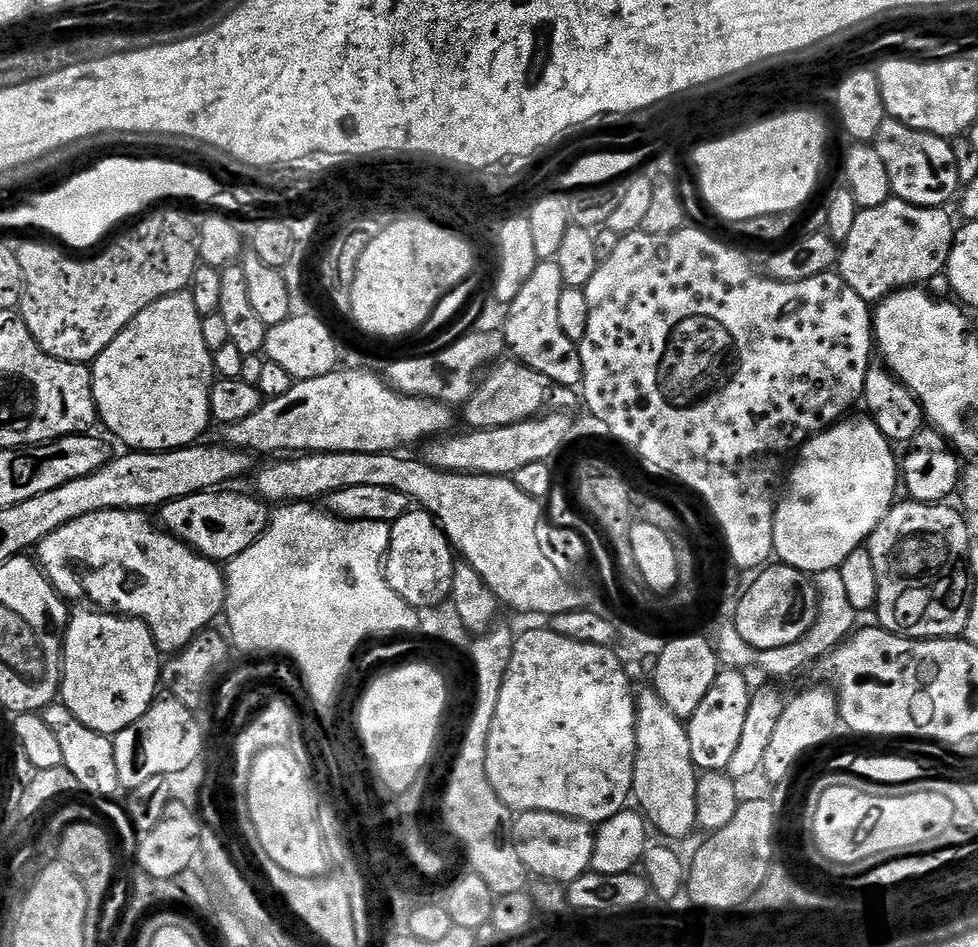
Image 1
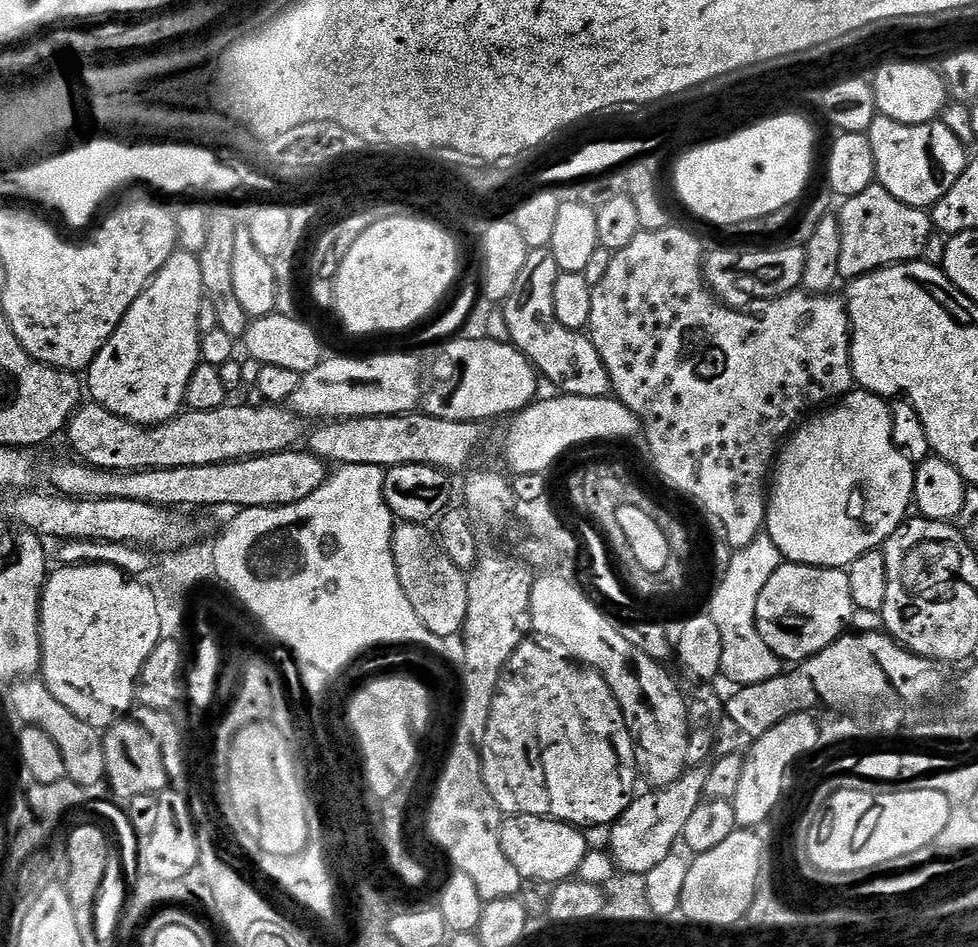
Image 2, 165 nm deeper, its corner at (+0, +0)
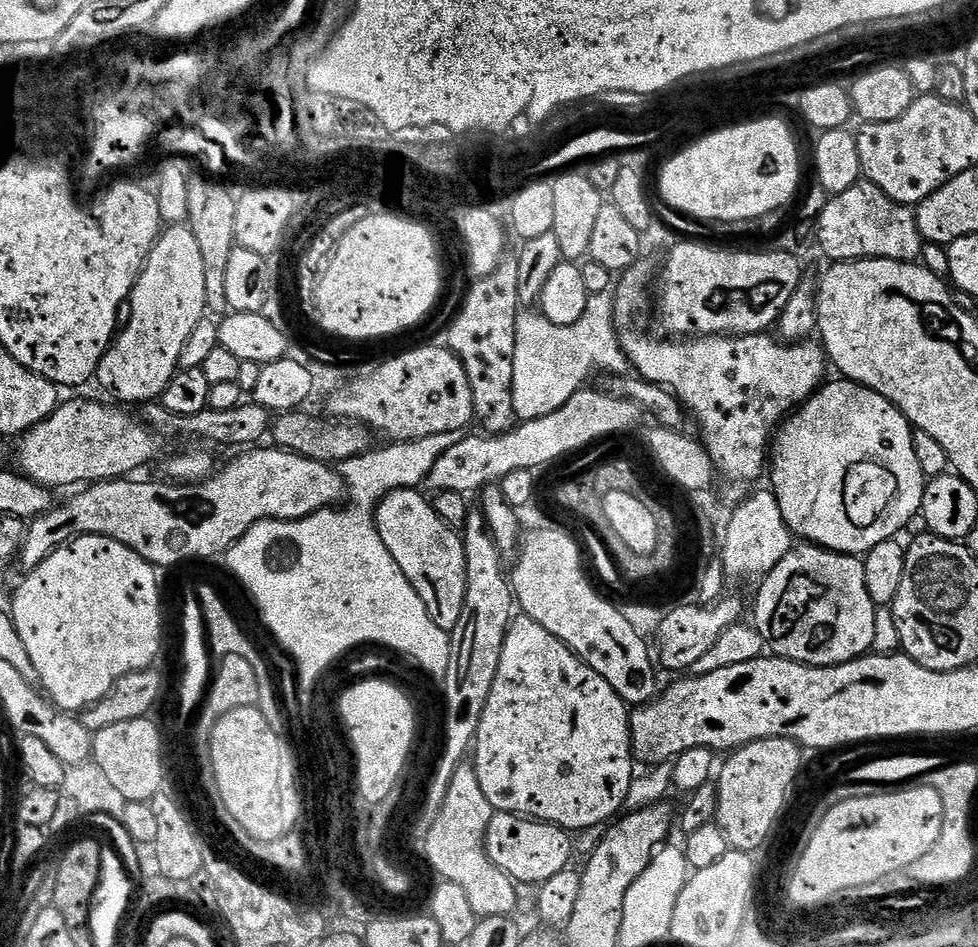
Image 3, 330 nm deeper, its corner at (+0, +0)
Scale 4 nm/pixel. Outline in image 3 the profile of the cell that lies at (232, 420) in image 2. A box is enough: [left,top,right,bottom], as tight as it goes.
[14,399,162,490]

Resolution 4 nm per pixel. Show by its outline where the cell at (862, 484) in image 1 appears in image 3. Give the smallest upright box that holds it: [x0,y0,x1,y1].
[770,378,926,554]

